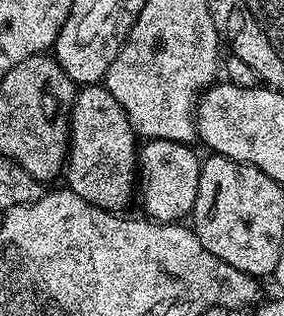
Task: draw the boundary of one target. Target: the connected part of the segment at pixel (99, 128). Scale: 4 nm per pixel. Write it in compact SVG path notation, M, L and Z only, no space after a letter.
M104 84L82 86L69 118L66 186L81 199L109 212L122 212L134 200L137 183L137 136L123 107Z

